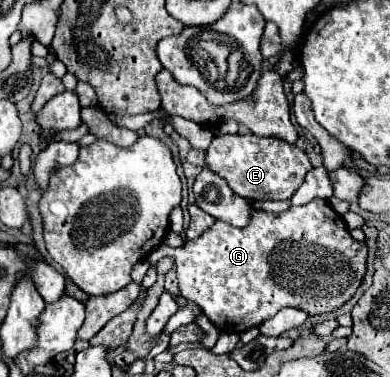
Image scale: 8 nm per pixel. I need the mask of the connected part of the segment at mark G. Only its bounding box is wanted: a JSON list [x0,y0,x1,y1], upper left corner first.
[147,199,367,333]

